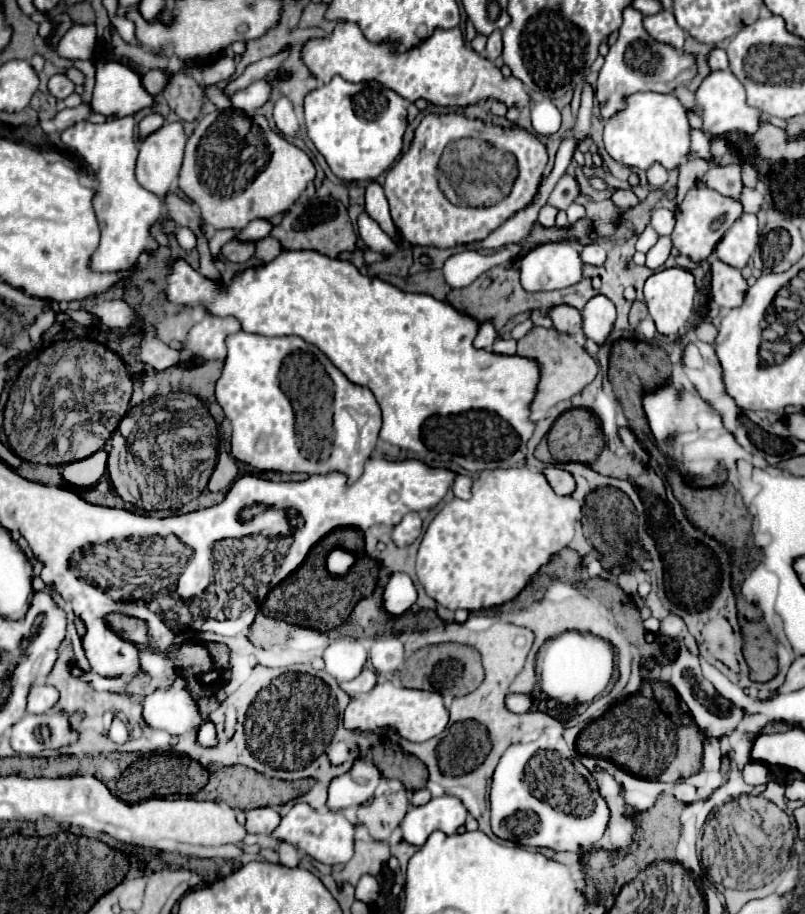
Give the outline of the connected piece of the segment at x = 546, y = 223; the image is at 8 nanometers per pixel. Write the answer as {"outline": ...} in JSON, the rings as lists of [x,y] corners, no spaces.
{"outline":[[[545,205],[545,207],[541,209],[541,213],[539,213],[537,223],[539,223],[541,227],[553,227],[553,225],[555,225],[555,217],[557,217],[557,211],[559,211],[559,209],[555,209],[553,205]]]}

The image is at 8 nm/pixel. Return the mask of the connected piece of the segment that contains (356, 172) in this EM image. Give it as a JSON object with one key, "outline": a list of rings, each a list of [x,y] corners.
{"outline":[[[333,77],[329,83],[313,89],[307,93],[305,103],[305,127],[307,135],[317,147],[317,151],[325,157],[331,171],[343,179],[343,181],[375,181],[381,173],[387,171],[387,167],[399,157],[403,133],[407,129],[407,109],[405,99],[399,97],[395,91],[383,87],[375,81],[363,81],[363,83],[351,83],[343,77]]]}

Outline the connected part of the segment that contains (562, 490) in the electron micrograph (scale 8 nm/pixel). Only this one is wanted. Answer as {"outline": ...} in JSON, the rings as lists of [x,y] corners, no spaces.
{"outline":[[[543,469],[541,473],[547,477],[547,481],[549,481],[549,485],[553,487],[555,493],[571,495],[575,491],[575,481],[567,471],[563,471],[563,469]]]}

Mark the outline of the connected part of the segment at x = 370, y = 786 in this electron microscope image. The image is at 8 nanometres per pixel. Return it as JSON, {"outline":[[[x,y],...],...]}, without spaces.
{"outline":[[[365,757],[357,759],[349,773],[337,777],[329,787],[329,809],[357,807],[373,797],[375,787],[381,781],[381,773]]]}

